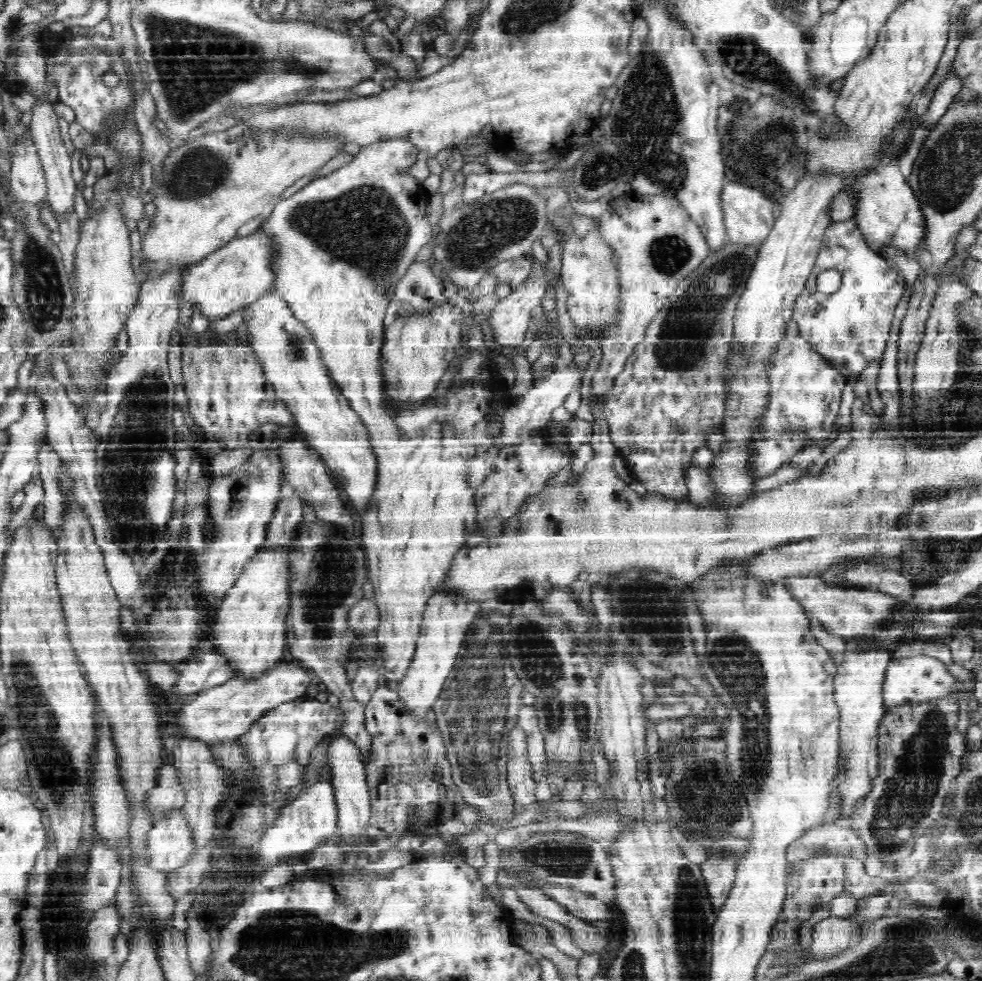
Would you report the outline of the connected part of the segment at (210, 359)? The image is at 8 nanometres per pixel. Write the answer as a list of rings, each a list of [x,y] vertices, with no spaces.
[[[205,333],[197,345],[192,346],[192,342],[186,337],[183,344],[183,384],[190,398],[189,412],[206,438],[217,436],[225,444],[224,449],[234,449],[248,446],[248,434],[260,424],[292,425],[292,413],[274,396],[274,389],[266,384],[251,349],[240,344],[235,334],[226,344],[210,345]]]

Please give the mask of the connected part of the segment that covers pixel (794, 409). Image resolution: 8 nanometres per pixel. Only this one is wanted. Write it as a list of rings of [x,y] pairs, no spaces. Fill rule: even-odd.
[[[794,319],[786,324],[786,336],[778,344],[778,352],[772,358],[772,368],[769,371],[773,392],[768,413],[765,414],[766,432],[761,434],[760,440],[786,430],[808,430],[807,433],[811,436],[810,445],[814,441],[834,437],[834,418],[849,383],[840,370],[830,365],[799,333]]]

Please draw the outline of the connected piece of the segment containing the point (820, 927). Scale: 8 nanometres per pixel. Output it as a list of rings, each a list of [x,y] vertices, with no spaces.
[[[828,917],[813,926],[811,944],[817,960],[829,959],[848,947],[848,932],[852,921],[838,917]]]

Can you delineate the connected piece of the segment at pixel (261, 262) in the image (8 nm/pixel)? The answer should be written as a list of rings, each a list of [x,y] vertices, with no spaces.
[[[255,232],[246,237],[235,237],[222,248],[182,271],[178,278],[178,290],[175,291],[178,293],[177,300],[179,303],[190,302],[194,311],[200,312],[204,318],[208,318],[210,321],[217,321],[219,318],[239,312],[244,304],[254,302],[260,294],[274,288],[274,277],[270,276],[268,258],[270,258],[270,241],[266,240],[266,237],[262,237],[262,233]]]

